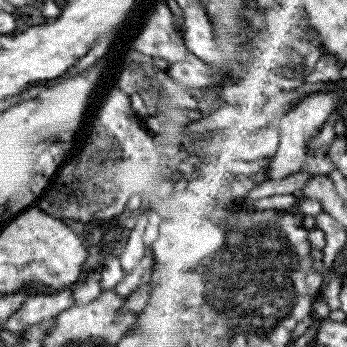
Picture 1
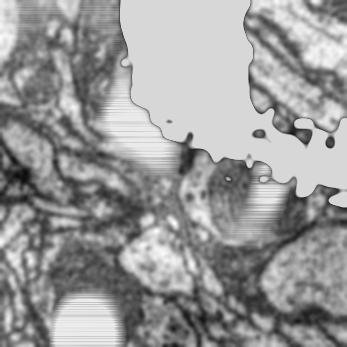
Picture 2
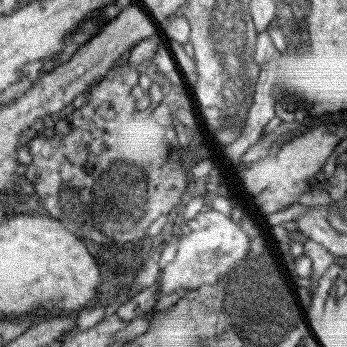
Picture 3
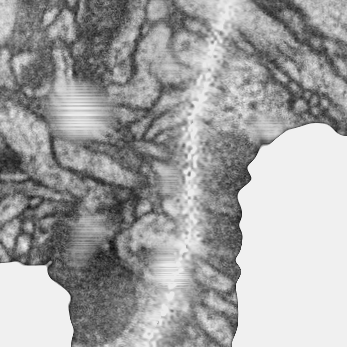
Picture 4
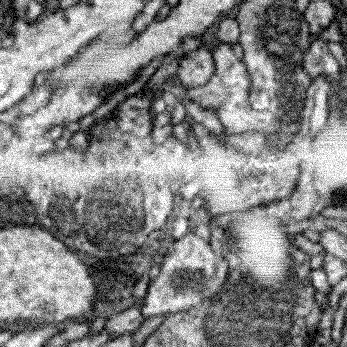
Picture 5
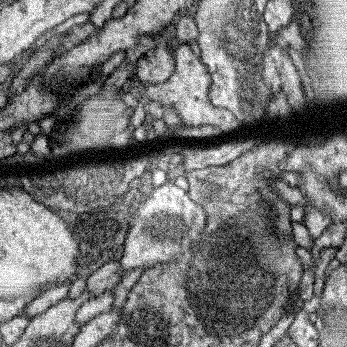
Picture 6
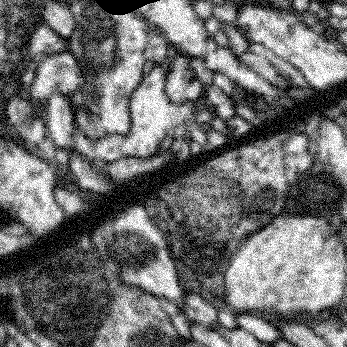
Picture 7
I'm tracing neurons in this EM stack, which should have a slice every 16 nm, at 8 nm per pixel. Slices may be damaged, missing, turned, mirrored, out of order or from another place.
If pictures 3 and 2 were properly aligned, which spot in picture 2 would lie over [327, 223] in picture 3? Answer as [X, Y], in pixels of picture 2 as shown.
[7, 216]

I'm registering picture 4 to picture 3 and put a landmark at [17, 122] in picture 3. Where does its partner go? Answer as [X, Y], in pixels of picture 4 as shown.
[345, 102]

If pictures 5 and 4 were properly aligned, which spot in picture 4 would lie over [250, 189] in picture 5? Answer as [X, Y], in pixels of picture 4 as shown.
[99, 162]

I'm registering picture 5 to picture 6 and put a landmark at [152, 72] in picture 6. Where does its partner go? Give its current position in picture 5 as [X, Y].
[192, 72]

